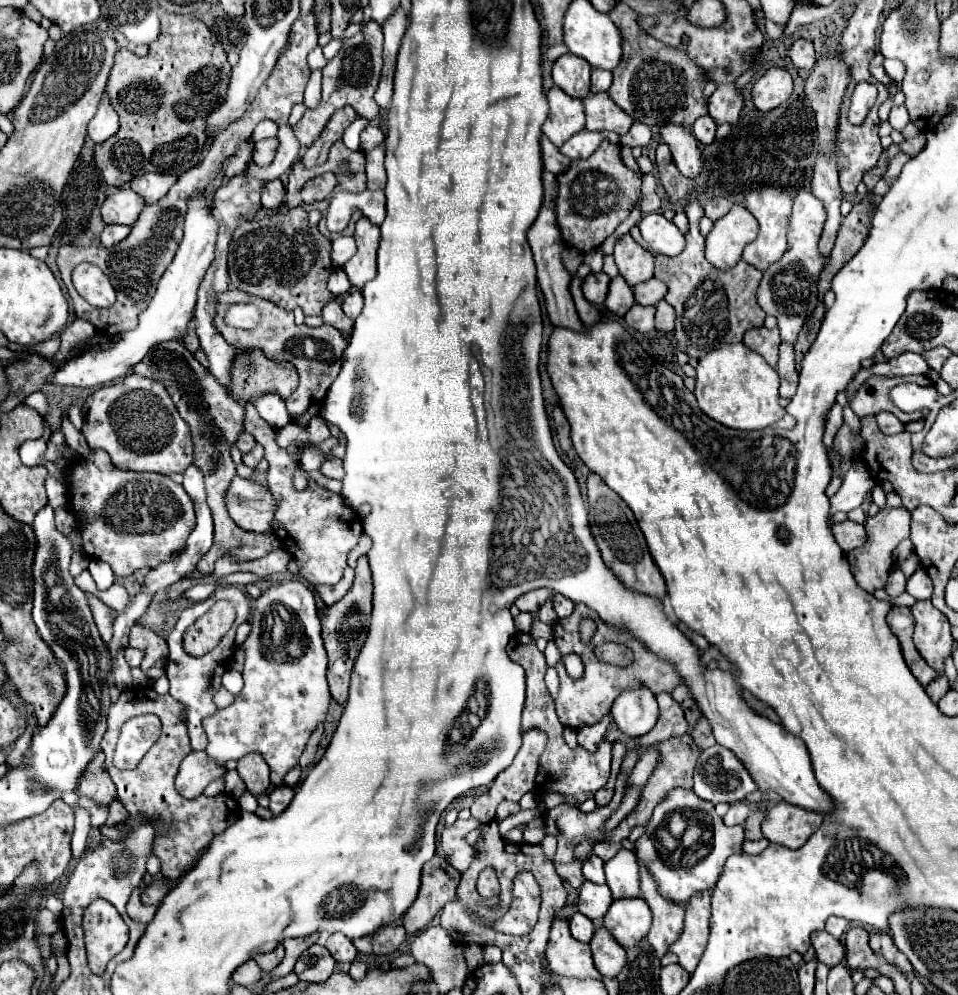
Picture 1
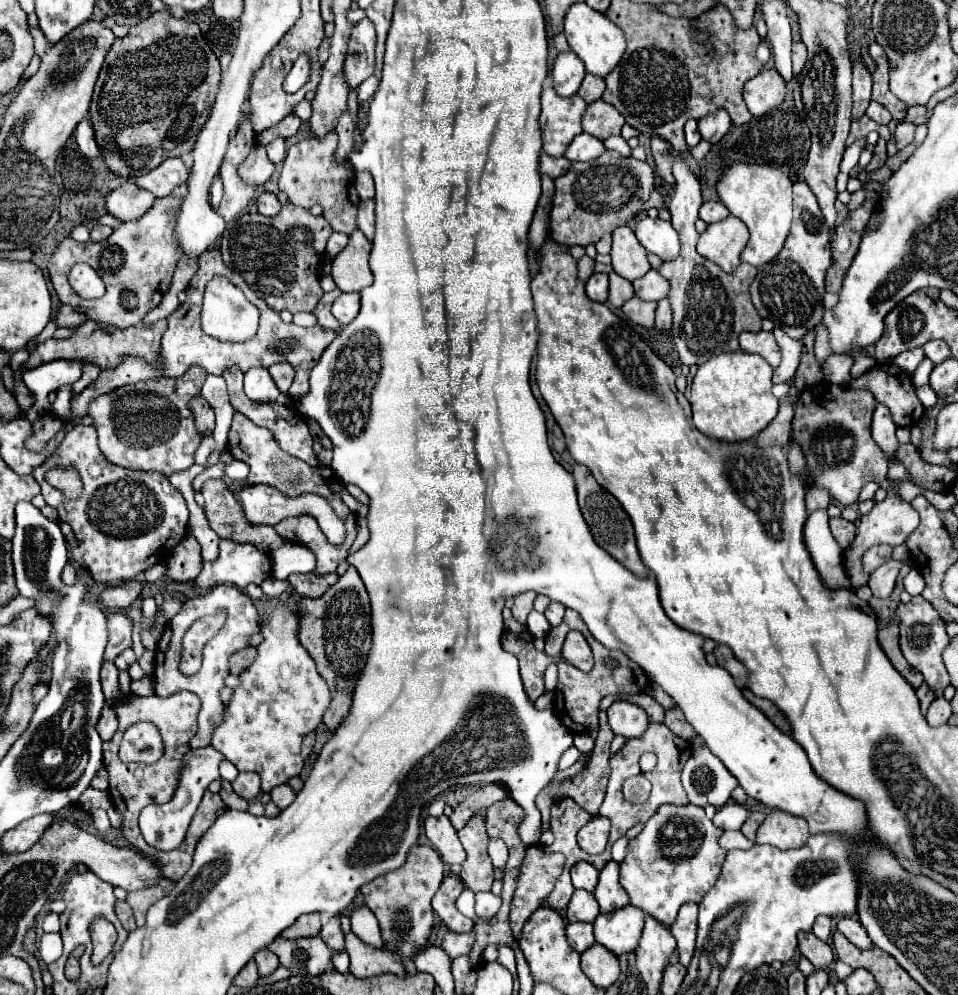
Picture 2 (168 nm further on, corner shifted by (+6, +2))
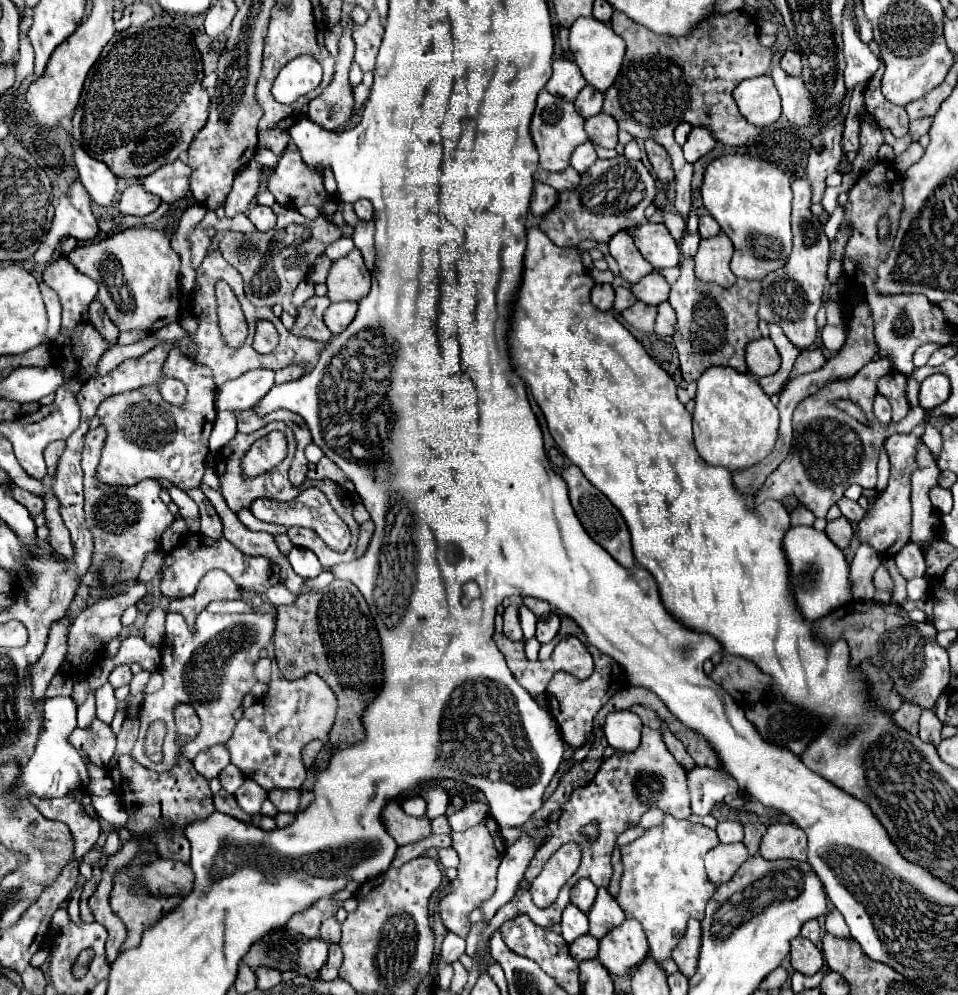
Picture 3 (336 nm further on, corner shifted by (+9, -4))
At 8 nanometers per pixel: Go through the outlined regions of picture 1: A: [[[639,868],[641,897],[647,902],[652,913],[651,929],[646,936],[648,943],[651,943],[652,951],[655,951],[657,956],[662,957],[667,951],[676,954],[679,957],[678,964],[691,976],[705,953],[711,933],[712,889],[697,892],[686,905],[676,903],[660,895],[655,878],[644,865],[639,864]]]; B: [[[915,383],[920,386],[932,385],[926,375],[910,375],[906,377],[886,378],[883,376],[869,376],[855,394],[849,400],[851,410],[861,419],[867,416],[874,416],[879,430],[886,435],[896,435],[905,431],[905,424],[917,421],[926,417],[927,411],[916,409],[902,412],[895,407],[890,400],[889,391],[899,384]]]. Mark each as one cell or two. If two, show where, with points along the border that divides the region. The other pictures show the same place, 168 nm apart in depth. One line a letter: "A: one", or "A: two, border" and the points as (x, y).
A: two, border (686, 905), (682, 929), (668, 950)
B: two, border (873, 415), (879, 411), (886, 410), (891, 412), (904, 425)

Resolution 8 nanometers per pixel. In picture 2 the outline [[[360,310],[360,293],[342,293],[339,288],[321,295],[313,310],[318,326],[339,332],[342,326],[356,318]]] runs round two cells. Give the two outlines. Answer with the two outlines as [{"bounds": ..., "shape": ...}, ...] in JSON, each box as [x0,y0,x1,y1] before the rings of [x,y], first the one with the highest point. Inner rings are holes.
[{"bounds":[313,288,342,332],"shape":[[[334,288],[330,292],[326,292],[321,295],[320,300],[318,300],[317,306],[313,310],[314,317],[317,319],[318,326],[322,328],[333,330],[334,332],[339,332],[342,325],[334,318],[332,314],[332,304],[339,295],[342,294],[339,288]]]},{"bounds":[332,293,360,325],"shape":[[[342,293],[333,301],[332,314],[342,325],[349,324],[360,310],[360,293]]]}]

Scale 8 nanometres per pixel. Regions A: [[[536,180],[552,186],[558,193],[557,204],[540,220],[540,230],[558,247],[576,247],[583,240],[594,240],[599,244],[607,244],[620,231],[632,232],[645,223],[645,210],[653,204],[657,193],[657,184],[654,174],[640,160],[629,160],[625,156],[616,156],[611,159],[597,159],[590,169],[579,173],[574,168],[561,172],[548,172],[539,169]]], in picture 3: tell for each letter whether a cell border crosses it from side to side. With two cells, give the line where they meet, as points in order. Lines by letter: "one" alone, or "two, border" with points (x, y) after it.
A: two, border (581, 173), (578, 185), (570, 189), (564, 189), (559, 193)

